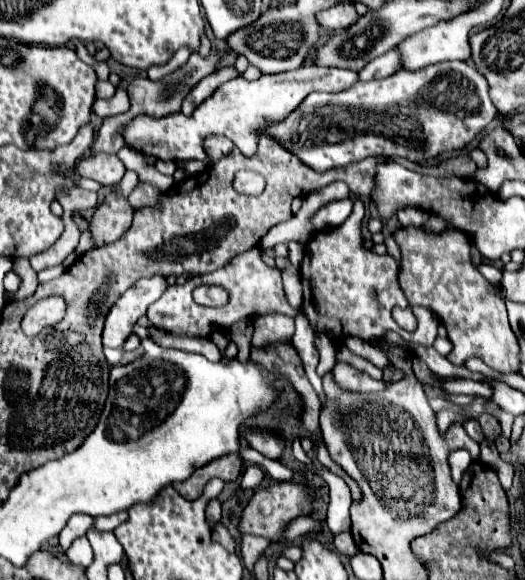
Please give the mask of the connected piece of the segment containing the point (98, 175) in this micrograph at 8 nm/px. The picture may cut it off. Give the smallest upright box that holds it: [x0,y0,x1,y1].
[77,154,125,186]

